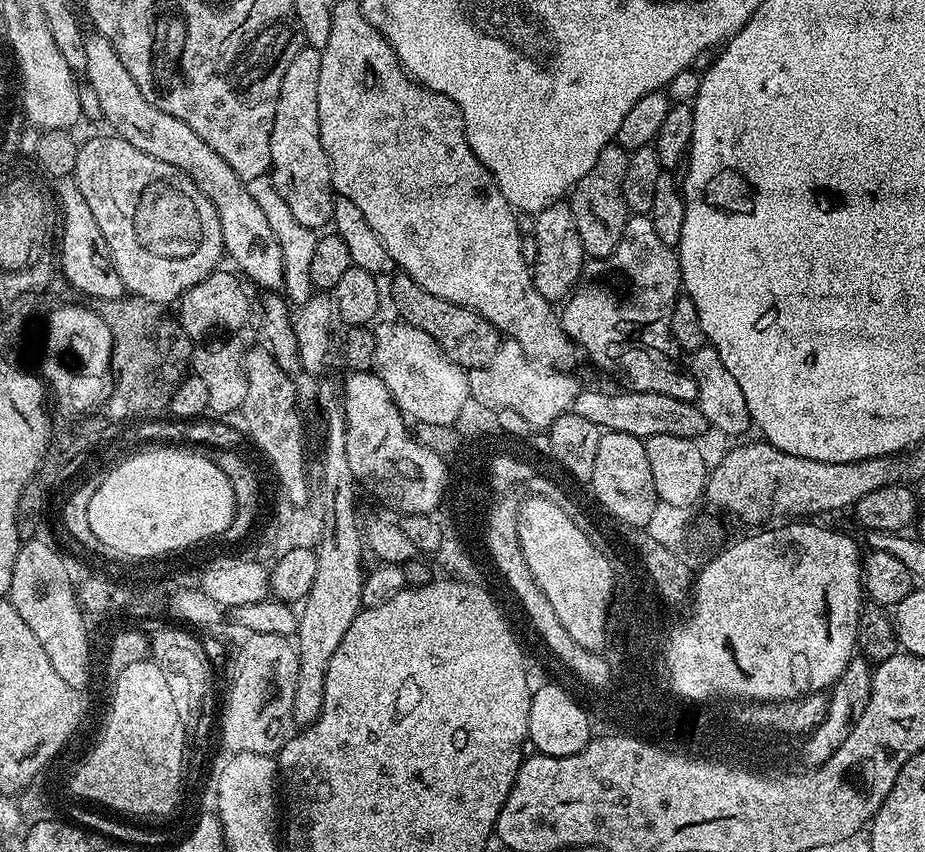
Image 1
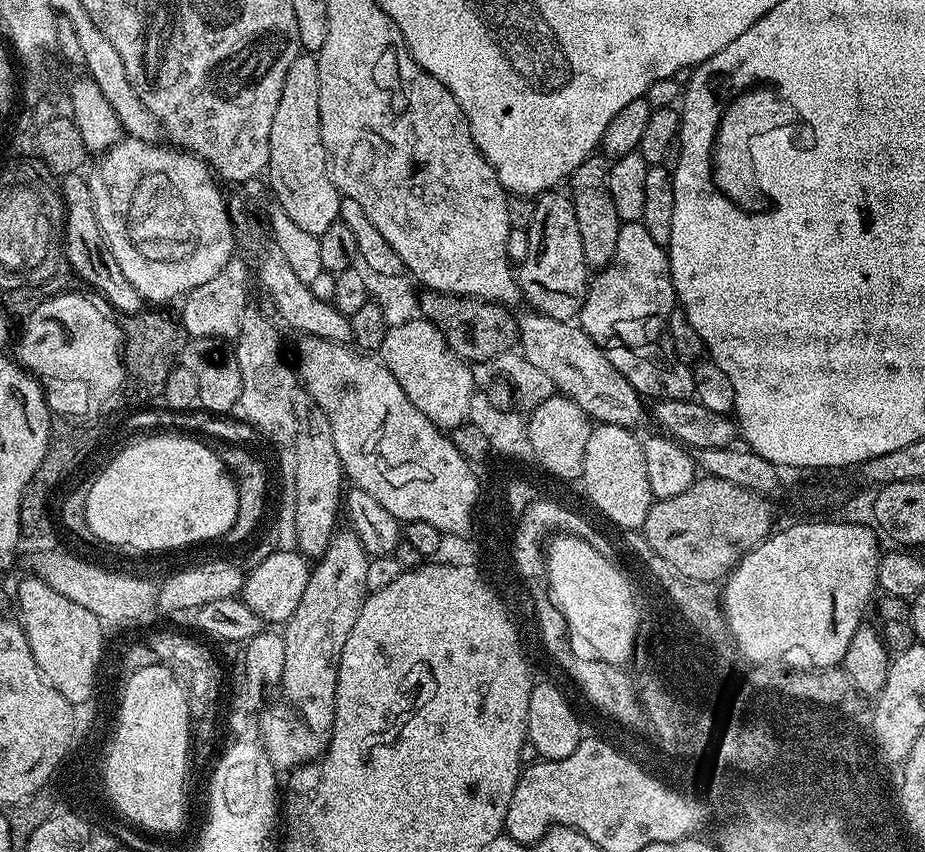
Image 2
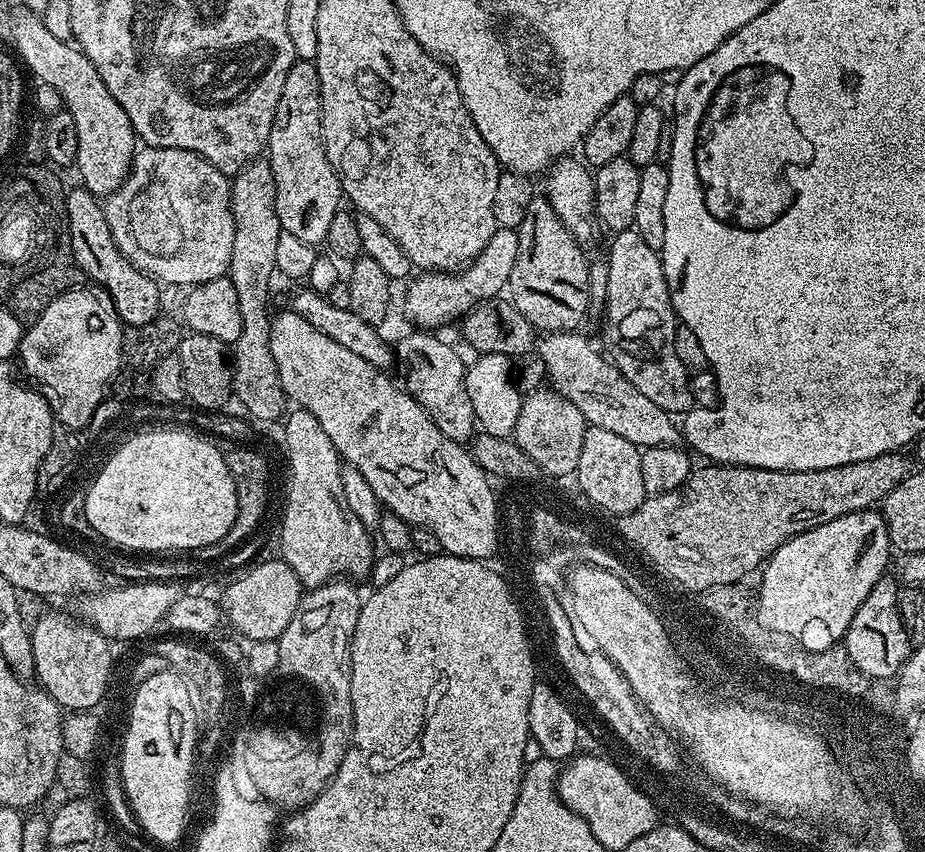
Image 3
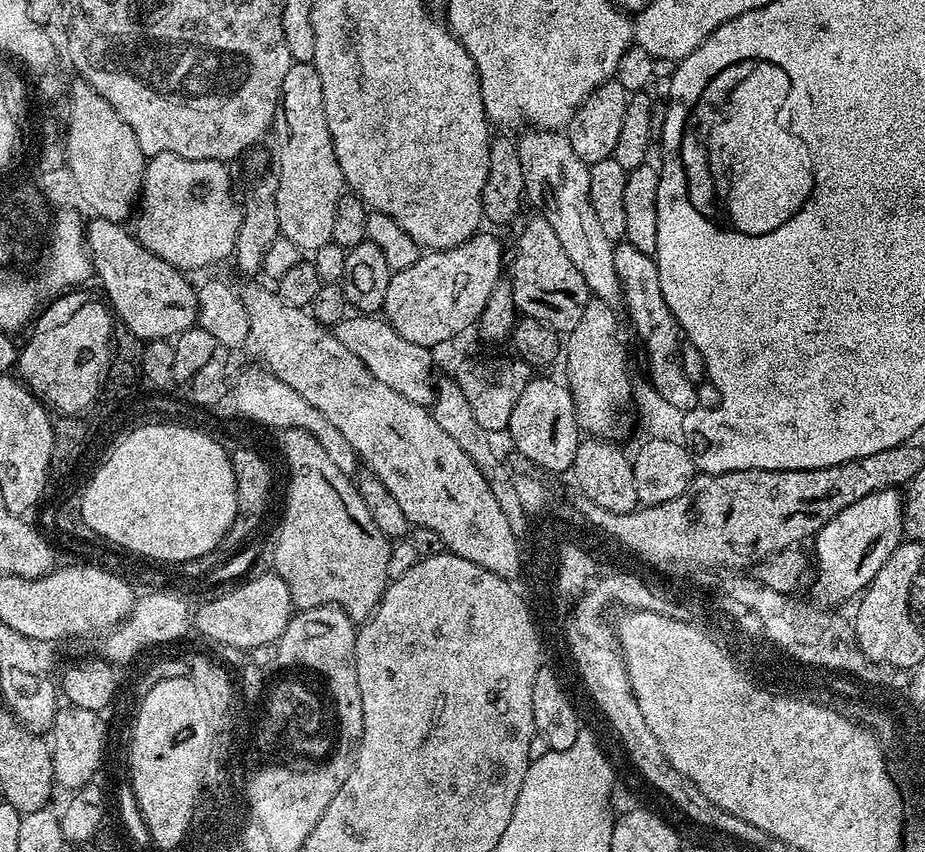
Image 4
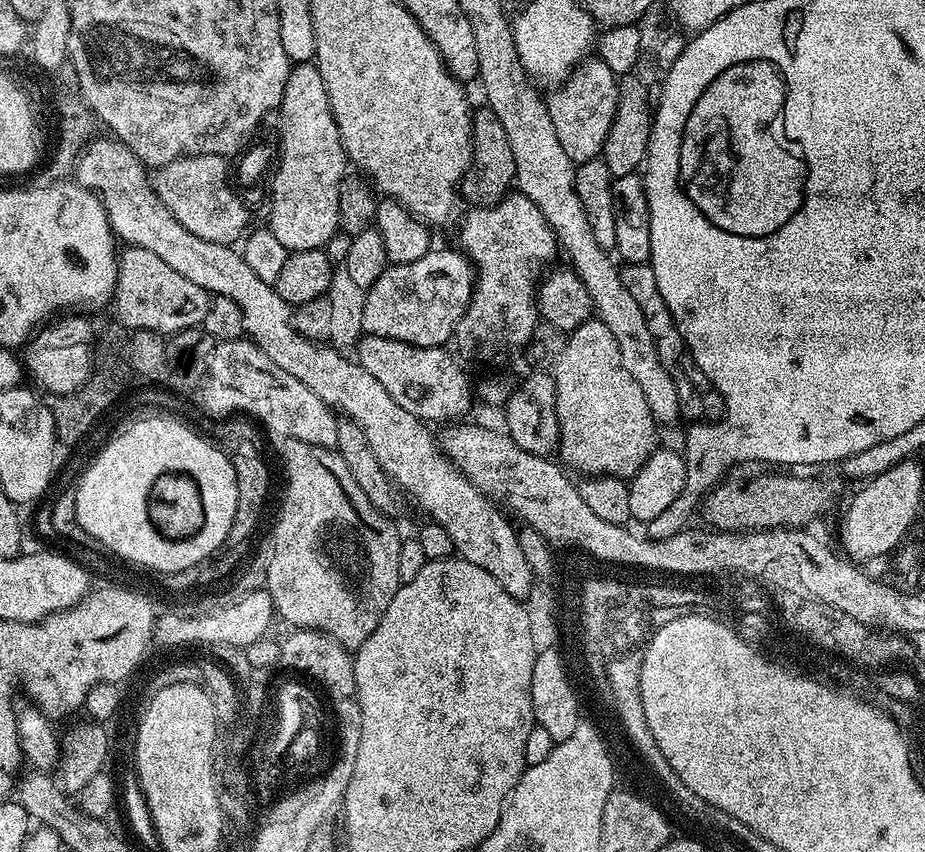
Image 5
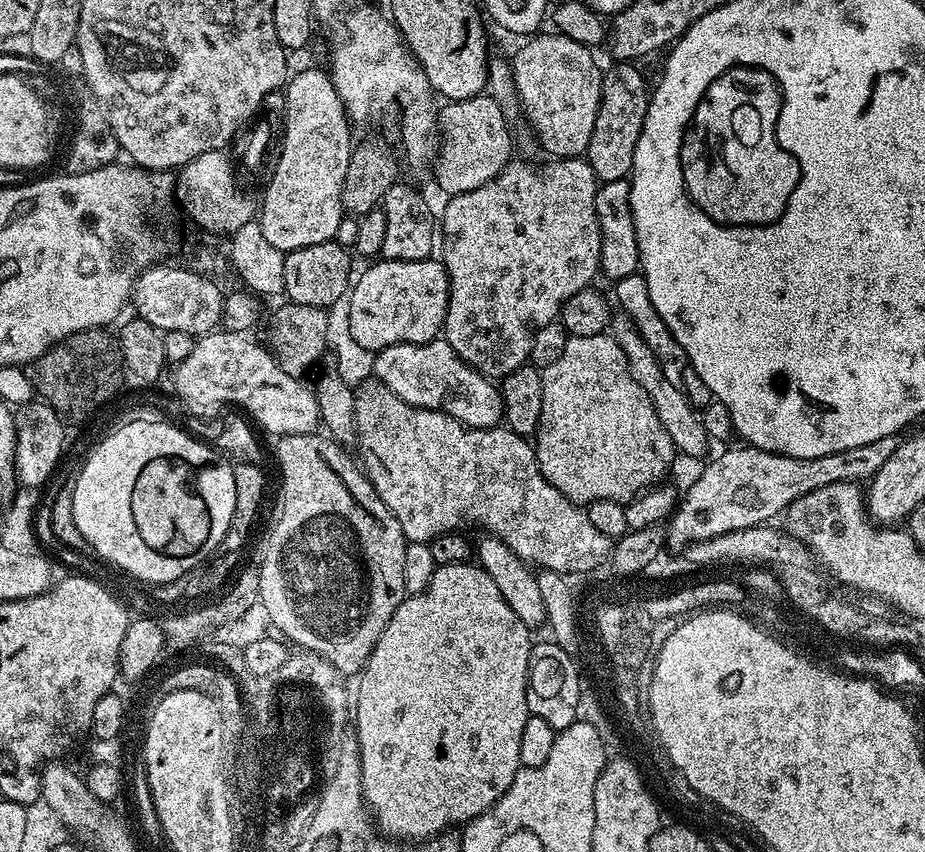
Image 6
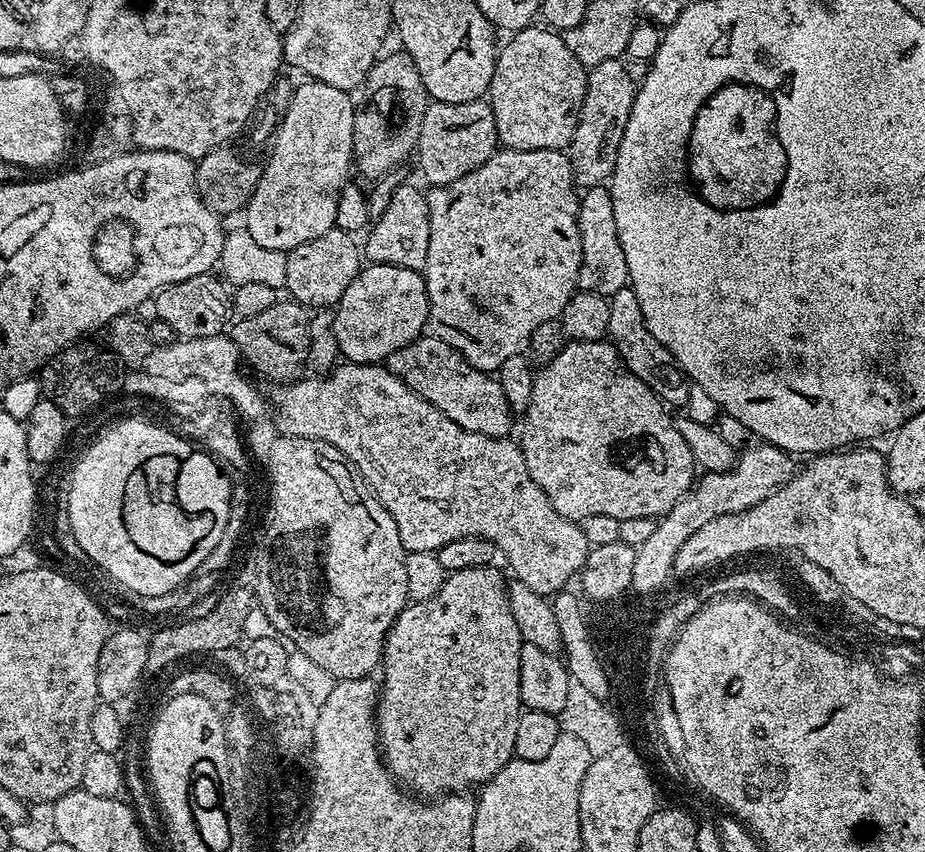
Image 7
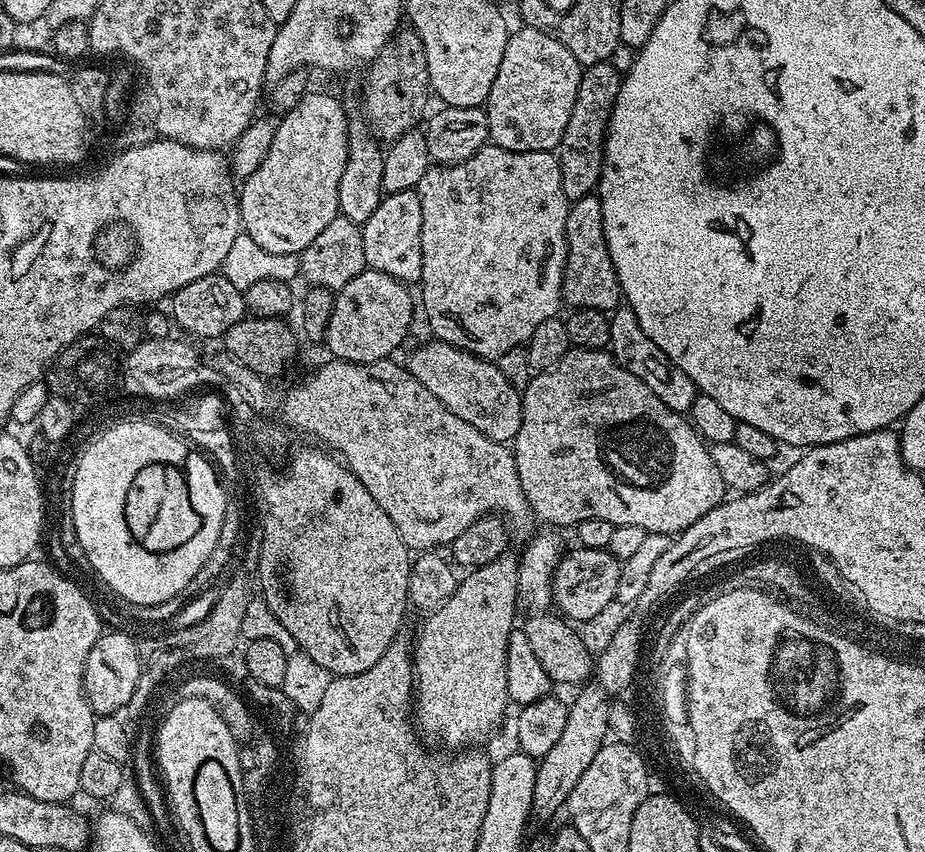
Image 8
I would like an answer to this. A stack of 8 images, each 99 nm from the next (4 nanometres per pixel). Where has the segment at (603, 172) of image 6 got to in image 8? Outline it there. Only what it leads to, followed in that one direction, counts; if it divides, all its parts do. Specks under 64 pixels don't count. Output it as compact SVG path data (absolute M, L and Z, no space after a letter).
M603 60L587 65L580 73L574 110L570 110L570 122L566 122L566 134L562 134L558 149L562 190L570 202L593 195L600 182L604 165L604 135L608 133L608 119L614 110L622 79L621 69L616 69L614 65L615 63Z

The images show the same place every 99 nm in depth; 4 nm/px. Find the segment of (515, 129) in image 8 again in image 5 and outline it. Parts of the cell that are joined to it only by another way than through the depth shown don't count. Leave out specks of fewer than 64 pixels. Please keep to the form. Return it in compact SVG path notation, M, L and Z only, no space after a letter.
M585 58L572 69L572 73L563 84L555 89L552 97L547 97L546 103L550 122L554 122L554 130L558 134L558 142L562 142L562 150L566 150L566 158L579 166L597 159L604 151L604 143L610 134L610 126L614 122L614 114L620 97L618 75L606 66L599 58Z

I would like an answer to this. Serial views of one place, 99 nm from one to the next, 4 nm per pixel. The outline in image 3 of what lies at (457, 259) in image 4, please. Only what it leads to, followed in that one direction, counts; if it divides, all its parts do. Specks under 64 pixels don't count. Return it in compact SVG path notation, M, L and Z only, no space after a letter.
M497 227L490 242L486 242L486 246L471 264L455 272L428 270L420 274L420 277L417 275L407 285L408 316L416 323L413 325L420 330L440 330L436 328L451 320L459 321L483 300L499 297L508 287L508 279L514 270L514 258L518 258L517 229Z

